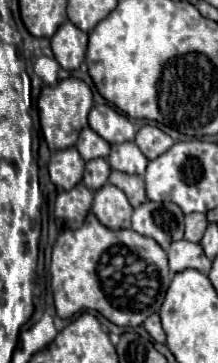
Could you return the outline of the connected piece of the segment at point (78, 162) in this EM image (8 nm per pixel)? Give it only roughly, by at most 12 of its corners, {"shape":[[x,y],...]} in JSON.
{"shape":[[75,147],[51,155],[49,175],[61,189],[83,179],[85,161]]}

